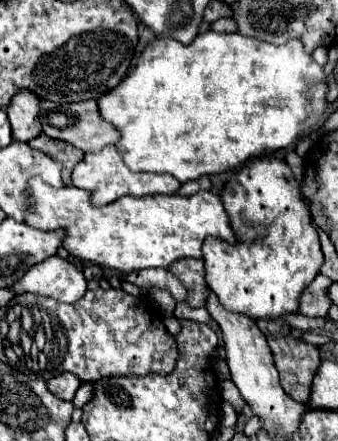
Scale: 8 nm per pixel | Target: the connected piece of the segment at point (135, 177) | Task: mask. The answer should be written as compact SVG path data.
M107 145L105 149L97 151L97 153L87 153L83 157L83 161L75 165L71 179L73 179L73 185L93 193L91 201L97 207L109 205L109 203L113 203L125 195L131 195L131 197L147 197L147 195L155 195L155 193L175 195L181 187L181 183L175 177L169 177L165 173L155 175L155 173L133 173L133 171L129 171L129 167L123 163L115 145Z

